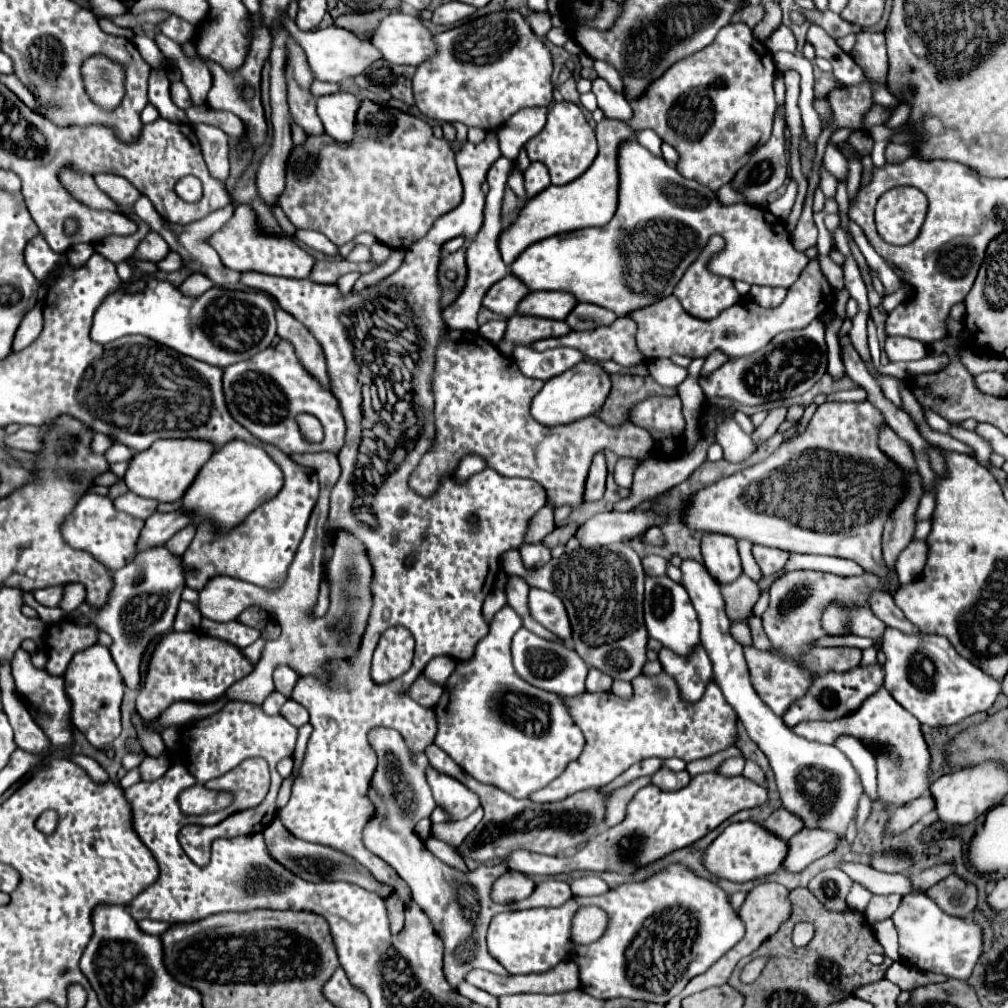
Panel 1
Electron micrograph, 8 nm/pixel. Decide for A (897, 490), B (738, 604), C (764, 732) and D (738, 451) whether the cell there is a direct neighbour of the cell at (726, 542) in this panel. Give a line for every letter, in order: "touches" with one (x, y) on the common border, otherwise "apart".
A: touches (723, 533)
B: touches (733, 581)
C: touches (710, 574)
D: apart

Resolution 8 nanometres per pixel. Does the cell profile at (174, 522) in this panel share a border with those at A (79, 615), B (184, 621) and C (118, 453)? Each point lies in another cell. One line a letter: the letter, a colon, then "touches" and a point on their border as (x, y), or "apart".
A: touches (150, 548)
B: apart
C: apart

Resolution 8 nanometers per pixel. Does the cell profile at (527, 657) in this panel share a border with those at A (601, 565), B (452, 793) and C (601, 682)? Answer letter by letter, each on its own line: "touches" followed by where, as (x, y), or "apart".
A: touches (580, 656)
B: apart
C: touches (585, 679)

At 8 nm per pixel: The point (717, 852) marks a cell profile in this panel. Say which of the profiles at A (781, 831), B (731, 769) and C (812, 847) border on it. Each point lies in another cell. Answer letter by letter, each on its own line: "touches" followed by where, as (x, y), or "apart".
A: touches (773, 833)
B: apart
C: touches (785, 853)

